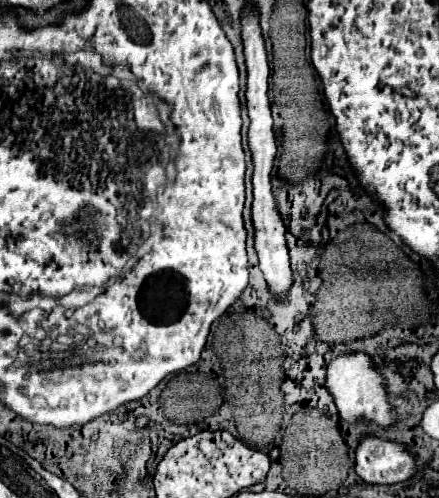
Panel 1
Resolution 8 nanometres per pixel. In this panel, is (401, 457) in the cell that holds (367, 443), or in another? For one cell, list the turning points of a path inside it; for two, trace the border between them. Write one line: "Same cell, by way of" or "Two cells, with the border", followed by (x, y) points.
Same cell, by way of (387, 446)

